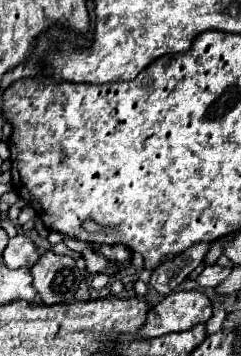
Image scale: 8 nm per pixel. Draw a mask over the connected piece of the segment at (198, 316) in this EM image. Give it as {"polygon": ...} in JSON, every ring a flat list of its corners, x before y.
{"polygon":[[176,291,164,297,150,309,146,325,138,331,140,337,160,337,166,333,188,331,194,325,206,323,212,317,212,301,202,291]]}

